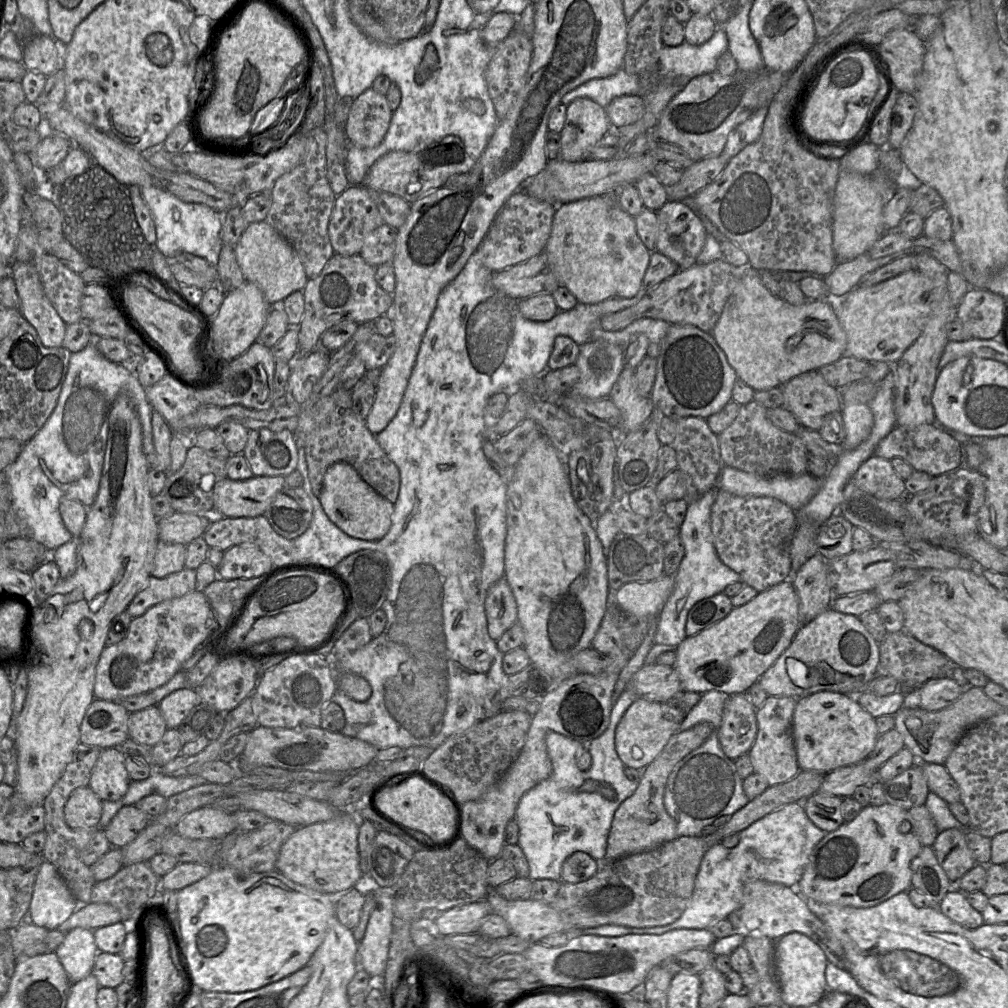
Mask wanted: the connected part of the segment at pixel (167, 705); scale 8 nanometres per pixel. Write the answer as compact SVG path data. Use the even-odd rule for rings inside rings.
M186 687L170 693L157 706L168 729L172 729L179 727L198 702L197 690L192 687Z

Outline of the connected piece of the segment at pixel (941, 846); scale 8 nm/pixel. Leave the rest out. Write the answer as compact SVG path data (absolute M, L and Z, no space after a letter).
M950 828L940 831L932 845L937 860L951 882L957 883L959 879L973 868L977 863L965 839L965 829Z

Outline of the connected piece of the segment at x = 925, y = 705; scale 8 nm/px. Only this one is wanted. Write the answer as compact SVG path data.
M933 678L919 687L920 708L934 712L950 706L966 687L951 678Z

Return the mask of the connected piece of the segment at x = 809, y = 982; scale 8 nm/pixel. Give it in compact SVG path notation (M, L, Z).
M798 932L784 935L775 942L775 971L784 1007L807 1007L818 1004L827 991L825 970L828 960L812 939Z

